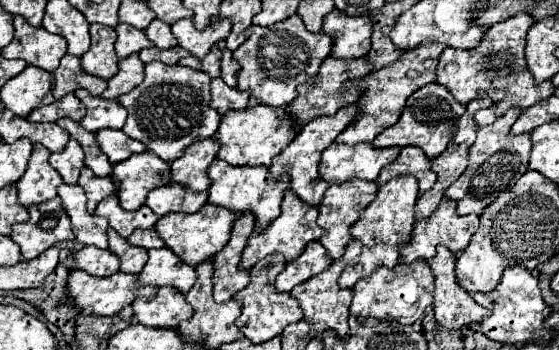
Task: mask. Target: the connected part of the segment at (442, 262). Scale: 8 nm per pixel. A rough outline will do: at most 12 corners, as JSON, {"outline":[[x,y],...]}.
{"outline":[[444,245],[436,275],[434,317],[446,331],[480,323],[488,311],[456,283],[456,257]]}

